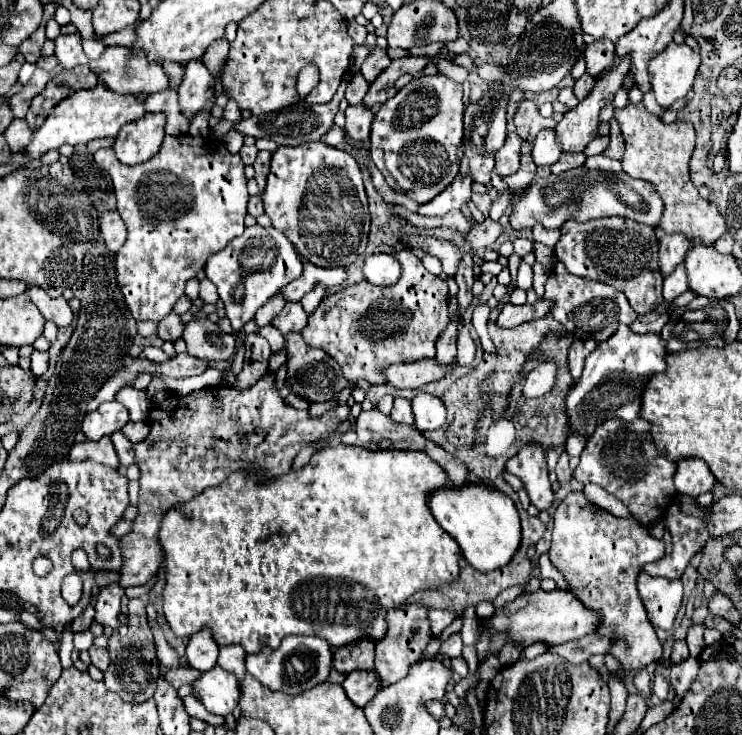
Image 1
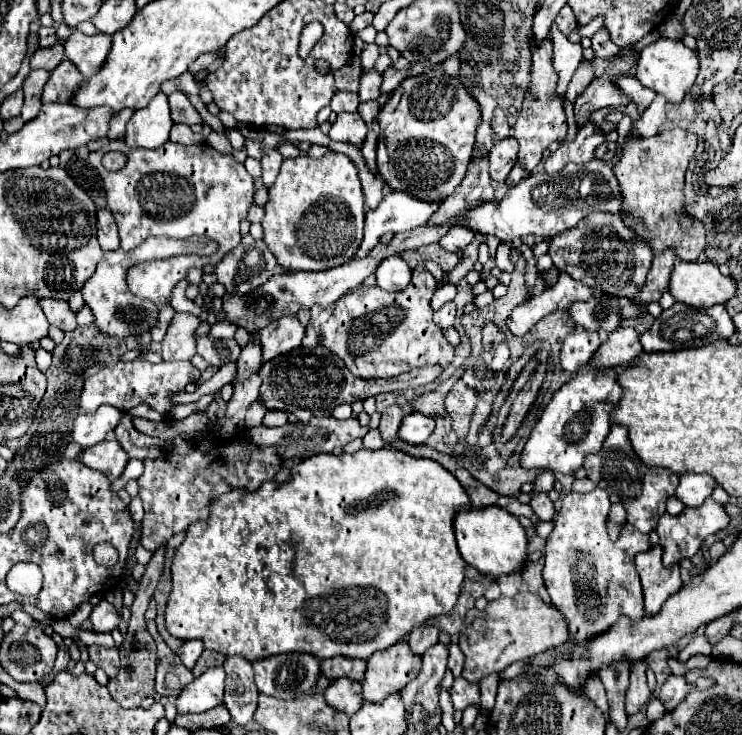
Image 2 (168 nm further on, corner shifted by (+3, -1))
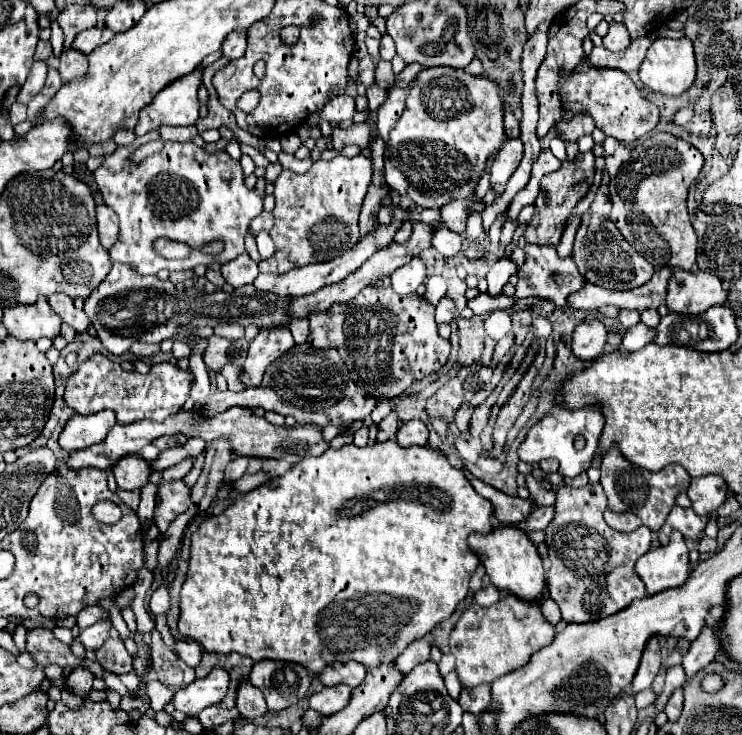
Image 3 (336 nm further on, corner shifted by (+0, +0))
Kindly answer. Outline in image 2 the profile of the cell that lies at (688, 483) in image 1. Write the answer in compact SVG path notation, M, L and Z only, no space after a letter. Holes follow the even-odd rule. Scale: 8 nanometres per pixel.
M685 472L679 476L679 486L675 496L685 504L685 506L701 506L701 502L711 496L715 488L715 480L709 474L693 474Z

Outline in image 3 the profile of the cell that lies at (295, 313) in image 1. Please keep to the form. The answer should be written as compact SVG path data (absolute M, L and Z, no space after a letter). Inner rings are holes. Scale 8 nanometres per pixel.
M260 329L256 339L250 343L250 351L240 373L240 383L258 387L262 383L266 367L294 345L296 343L290 329Z

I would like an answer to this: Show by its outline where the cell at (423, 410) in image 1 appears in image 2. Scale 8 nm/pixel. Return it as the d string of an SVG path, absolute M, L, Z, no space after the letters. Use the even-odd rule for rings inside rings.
M411 412L403 418L403 424L399 428L399 438L409 442L409 444L425 444L427 438L435 430L435 418L421 414L421 412Z

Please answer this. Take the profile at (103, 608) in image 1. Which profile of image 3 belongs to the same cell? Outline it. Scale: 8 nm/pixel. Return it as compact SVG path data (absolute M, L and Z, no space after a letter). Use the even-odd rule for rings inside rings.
M98 621L92 627L86 627L84 631L80 631L78 641L88 649L88 651L96 651L106 639L108 639L108 631L110 631L110 623L108 621Z

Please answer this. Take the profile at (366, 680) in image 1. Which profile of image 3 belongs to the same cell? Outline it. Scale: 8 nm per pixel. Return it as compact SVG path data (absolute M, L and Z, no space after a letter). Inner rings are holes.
M334 685L334 687L324 687L322 691L314 693L310 697L310 709L318 711L320 715L328 717L332 713L338 713L340 709L344 709L344 705L348 705L348 697L350 697L348 685Z

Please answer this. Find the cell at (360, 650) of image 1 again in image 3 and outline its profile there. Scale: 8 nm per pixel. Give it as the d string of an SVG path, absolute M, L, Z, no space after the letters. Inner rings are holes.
M348 661L348 663L332 663L328 669L324 669L324 673L318 675L320 681L328 687L332 685L348 685L348 687L358 687L364 677L366 677L366 667L356 663L356 661Z

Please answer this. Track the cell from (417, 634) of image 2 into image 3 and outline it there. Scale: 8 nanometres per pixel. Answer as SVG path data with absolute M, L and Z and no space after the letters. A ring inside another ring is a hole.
M426 639L420 641L412 641L412 645L408 645L404 649L404 653L396 659L396 669L400 673L408 673L412 671L418 663L428 661L428 653L430 653L430 643Z

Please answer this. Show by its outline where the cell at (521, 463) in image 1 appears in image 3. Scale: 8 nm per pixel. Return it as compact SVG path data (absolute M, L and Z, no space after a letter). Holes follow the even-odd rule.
M536 507L530 517L526 519L526 531L544 531L548 527L548 523L554 517L554 509L552 507Z

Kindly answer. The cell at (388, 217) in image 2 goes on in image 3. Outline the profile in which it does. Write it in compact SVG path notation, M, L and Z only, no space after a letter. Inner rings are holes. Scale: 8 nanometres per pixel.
M390 223L388 227L378 227L378 231L374 231L372 235L368 235L368 237L364 237L364 239L360 239L358 245L354 245L352 249L348 249L346 253L342 253L342 255L338 255L338 257L334 257L334 259L330 259L330 261L304 265L304 267L292 269L292 271L288 271L288 273L284 273L284 275L264 275L264 273L260 273L252 285L256 287L256 291L260 291L260 293L274 293L274 295L280 297L280 299L298 297L298 295L310 295L310 293L314 293L314 291L326 287L326 285L332 285L332 283L342 281L342 279L348 277L352 271L356 271L368 257L372 257L376 251L380 251L380 249L386 247L386 245L390 245L390 243L392 243L392 237L394 237L394 233L396 233L396 229L398 229L398 227L392 225L392 223Z

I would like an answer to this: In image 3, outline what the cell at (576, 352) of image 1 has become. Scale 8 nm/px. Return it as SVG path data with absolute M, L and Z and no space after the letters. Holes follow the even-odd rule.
M584 321L574 329L574 341L572 351L582 361L594 361L602 355L602 349L606 345L608 329L602 321Z

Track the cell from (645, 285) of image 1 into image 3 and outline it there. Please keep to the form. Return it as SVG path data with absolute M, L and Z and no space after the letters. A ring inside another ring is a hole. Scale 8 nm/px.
M586 213L582 215L582 223L576 233L574 251L572 257L580 269L580 273L586 277L588 283L600 285L604 289L616 289L626 291L644 285L654 275L652 265L640 257L640 253L620 235L620 231L610 223L608 219L602 219L600 215Z

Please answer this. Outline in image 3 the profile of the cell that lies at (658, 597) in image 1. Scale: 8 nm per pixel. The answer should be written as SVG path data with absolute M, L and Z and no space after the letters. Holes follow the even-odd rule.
M672 531L666 547L650 549L636 561L636 573L648 593L680 587L688 579L688 547L682 533Z

